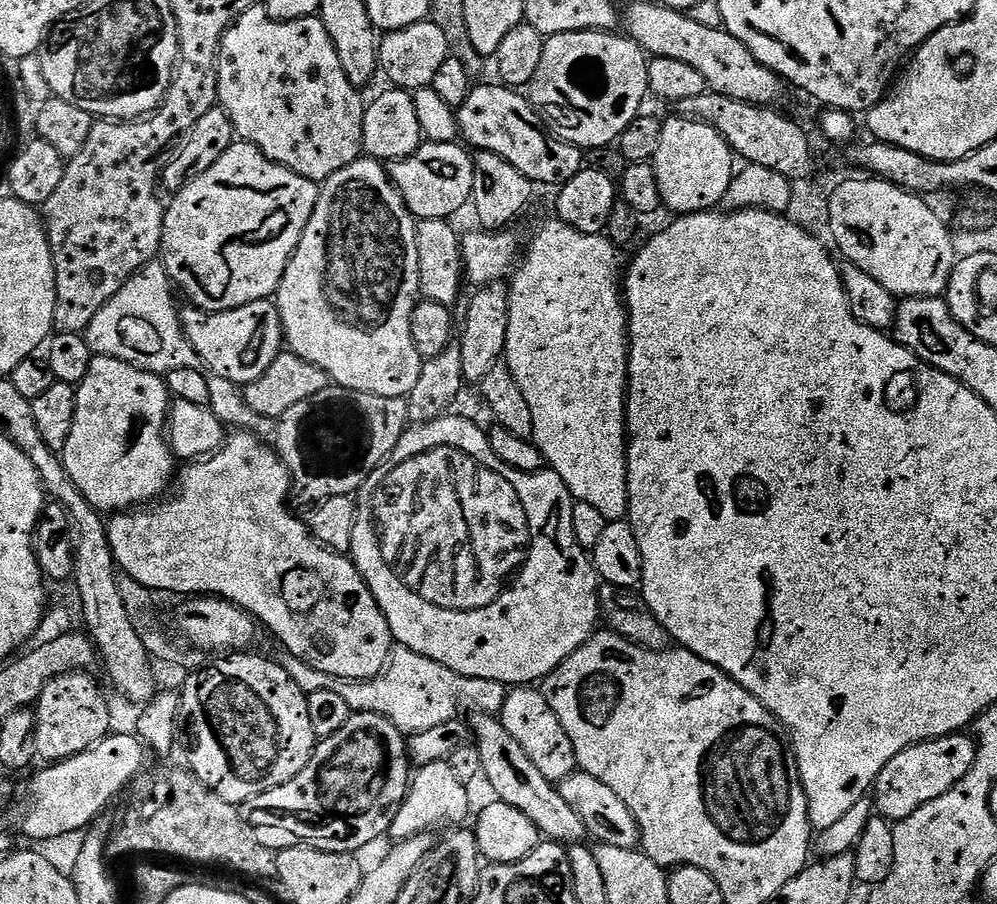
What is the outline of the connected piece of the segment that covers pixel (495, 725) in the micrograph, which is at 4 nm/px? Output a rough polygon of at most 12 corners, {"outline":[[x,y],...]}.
{"outline":[[493,713],[470,732],[497,800],[522,810],[541,837],[589,839],[559,787]]}

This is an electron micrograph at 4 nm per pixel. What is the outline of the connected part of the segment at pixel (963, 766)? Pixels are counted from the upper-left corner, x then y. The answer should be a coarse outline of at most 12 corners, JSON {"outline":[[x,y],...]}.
{"outline":[[964,732],[910,746],[871,789],[889,822],[966,778],[978,744]]}

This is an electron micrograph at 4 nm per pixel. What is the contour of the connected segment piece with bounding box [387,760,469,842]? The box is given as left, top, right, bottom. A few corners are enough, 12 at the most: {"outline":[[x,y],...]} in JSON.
{"outline":[[447,760],[411,773],[387,830],[393,841],[456,826],[469,789]]}

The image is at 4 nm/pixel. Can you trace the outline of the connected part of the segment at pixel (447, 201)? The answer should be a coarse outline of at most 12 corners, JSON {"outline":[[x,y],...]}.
{"outline":[[424,142],[389,176],[417,221],[469,207],[467,147]]}

